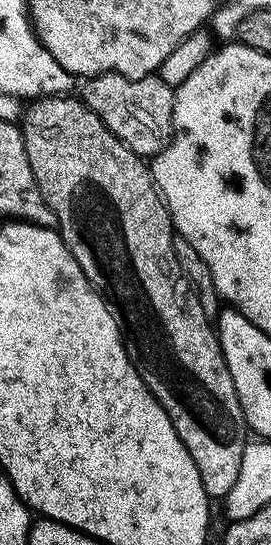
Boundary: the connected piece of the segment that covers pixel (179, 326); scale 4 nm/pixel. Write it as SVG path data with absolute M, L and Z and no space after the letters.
M73 95L43 97L32 102L23 113L23 132L27 159L31 159L31 171L35 171L35 183L39 183L39 191L43 191L43 199L47 199L47 207L55 211L61 238L64 239L71 255L75 255L79 267L83 267L83 275L87 275L87 279L97 288L98 293L109 305L109 310L113 312L113 318L121 328L121 337L125 341L125 349L129 352L131 363L137 368L143 383L147 383L147 387L153 392L157 402L165 408L171 423L175 423L175 431L179 439L183 439L183 447L191 451L191 459L195 459L195 467L199 467L199 475L203 479L205 494L214 502L224 502L225 498L231 495L235 482L239 480L239 471L243 468L245 446L251 441L251 430L245 422L245 412L239 403L239 395L235 391L235 379L231 379L231 371L227 367L227 359L223 355L223 347L217 337L214 322L211 317L209 321L204 307L189 294L189 281L185 278L184 271L181 270L181 261L177 258L176 247L173 246L173 239L175 240L173 218L163 208L163 201L150 173L150 166L136 153L132 153L118 137L111 135L111 131L101 122L99 115L95 115L95 111L85 106L84 101Z

